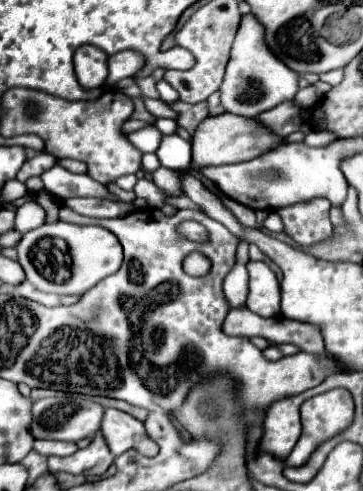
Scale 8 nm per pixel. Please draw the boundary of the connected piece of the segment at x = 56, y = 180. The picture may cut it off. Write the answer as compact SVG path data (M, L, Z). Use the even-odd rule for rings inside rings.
M58 164L42 174L42 182L44 182L46 190L50 190L54 196L58 196L62 200L72 198L72 196L94 196L94 198L120 200L106 186L102 186L96 180L92 180L90 176L86 176L86 174L72 174L72 172L64 170Z

